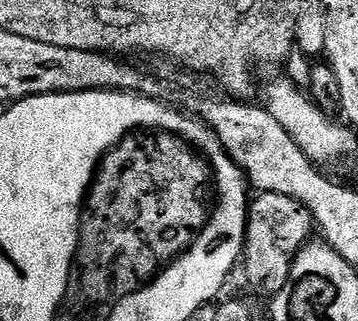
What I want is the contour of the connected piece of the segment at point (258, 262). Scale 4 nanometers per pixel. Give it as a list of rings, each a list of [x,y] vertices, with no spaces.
[[[259,193],[247,210],[247,240],[243,242],[241,269],[247,272],[247,281],[259,293],[274,295],[285,287],[295,257],[312,240],[311,212],[289,195]]]

